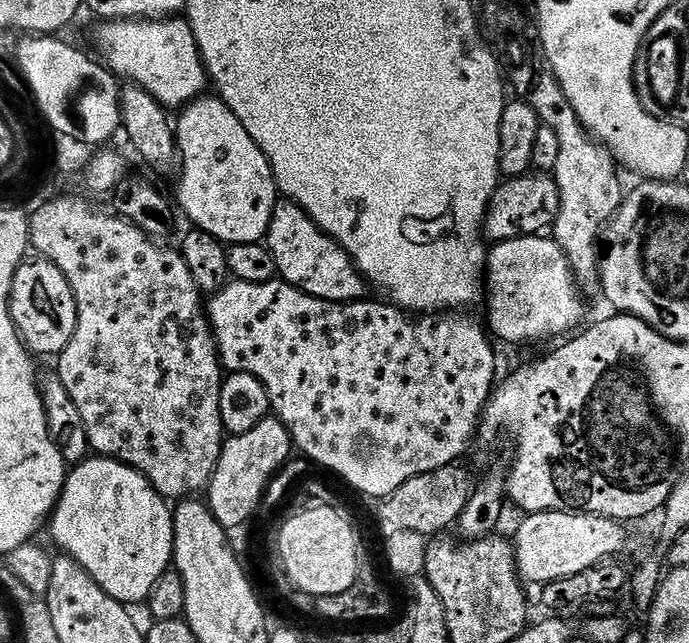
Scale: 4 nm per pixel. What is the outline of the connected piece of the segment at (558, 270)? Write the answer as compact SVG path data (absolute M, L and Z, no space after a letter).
M544 234L518 236L493 243L487 249L486 324L491 335L501 336L506 344L540 340L550 334L556 336L581 325L584 312L580 309L580 287L566 254L555 239L548 238Z

